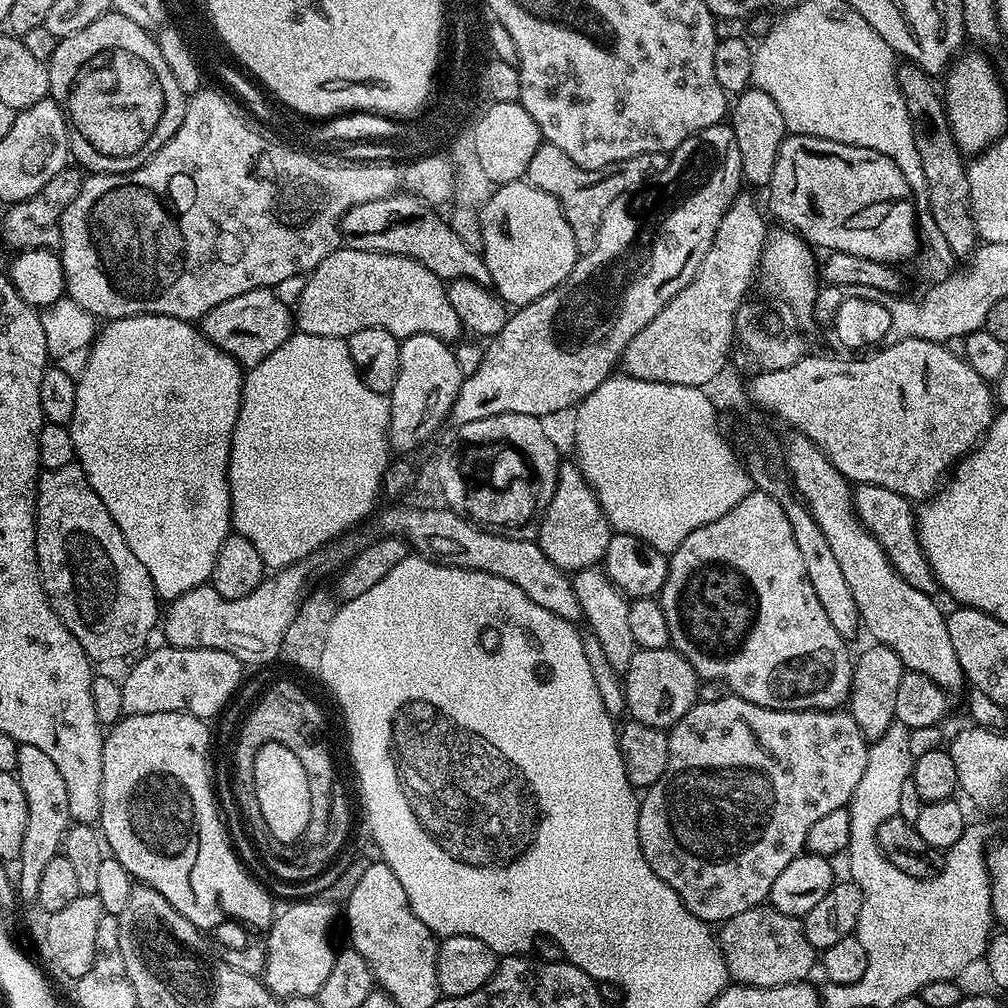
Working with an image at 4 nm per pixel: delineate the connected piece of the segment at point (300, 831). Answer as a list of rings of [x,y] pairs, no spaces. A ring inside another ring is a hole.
[[[264,744],[254,758],[254,786],[262,818],[269,832],[281,846],[288,846],[303,837],[310,822],[310,786],[298,754],[281,744]]]

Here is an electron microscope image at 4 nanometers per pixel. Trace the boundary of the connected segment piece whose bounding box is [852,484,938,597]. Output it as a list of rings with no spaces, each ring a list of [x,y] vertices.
[[[858,484],[852,489],[852,509],[861,526],[882,546],[896,573],[906,582],[910,582],[914,590],[922,590],[922,594],[935,597],[938,592],[936,575],[916,533],[918,516],[914,511],[913,501],[894,490],[886,490],[886,486]]]

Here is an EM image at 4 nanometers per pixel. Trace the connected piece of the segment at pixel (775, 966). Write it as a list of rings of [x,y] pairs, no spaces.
[[[771,906],[742,910],[742,914],[734,914],[734,918],[723,921],[718,928],[718,943],[729,977],[737,984],[749,984],[755,988],[773,988],[807,981],[812,967],[815,969],[818,964],[818,949],[806,942],[803,923],[797,917],[782,914]]]

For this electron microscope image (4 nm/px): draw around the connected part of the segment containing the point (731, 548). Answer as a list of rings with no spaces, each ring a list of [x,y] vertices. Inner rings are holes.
[[[759,490],[748,493],[734,510],[726,510],[722,518],[710,522],[706,526],[698,526],[682,539],[681,544],[668,556],[668,573],[662,590],[658,593],[662,606],[662,614],[666,614],[666,626],[670,628],[670,645],[677,652],[683,654],[686,662],[694,666],[697,677],[701,681],[717,680],[725,684],[727,691],[734,696],[740,696],[746,702],[754,702],[754,706],[762,706],[770,710],[786,710],[787,712],[801,712],[814,710],[826,712],[836,710],[847,701],[848,691],[852,685],[853,653],[848,653],[849,641],[844,640],[834,630],[830,618],[826,618],[826,610],[822,610],[822,602],[818,602],[818,594],[814,594],[814,586],[810,586],[810,578],[806,578],[806,570],[802,566],[802,557],[798,546],[794,543],[794,530],[790,526],[790,518],[786,518],[784,507],[774,499]]]

